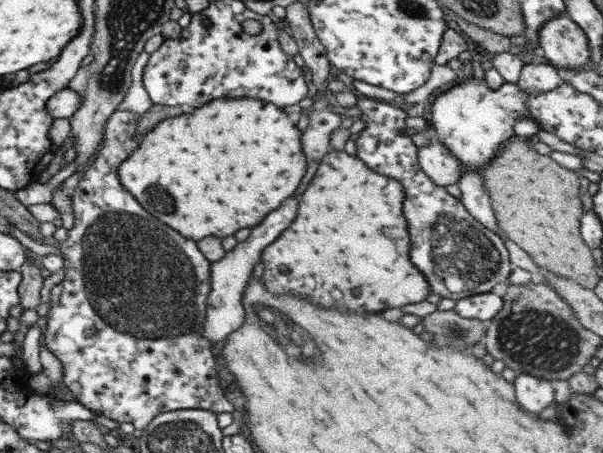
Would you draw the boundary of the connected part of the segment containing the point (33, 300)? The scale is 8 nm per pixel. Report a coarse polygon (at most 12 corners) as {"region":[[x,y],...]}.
{"region":[[26,259],[19,270],[22,281],[18,288],[20,306],[25,310],[42,305],[43,266]]}

